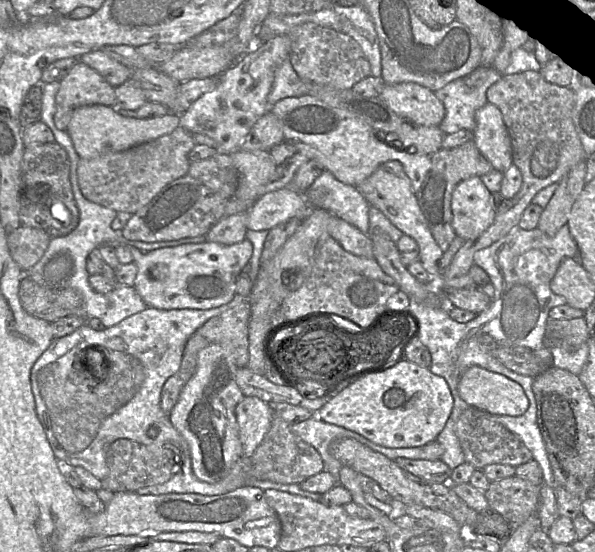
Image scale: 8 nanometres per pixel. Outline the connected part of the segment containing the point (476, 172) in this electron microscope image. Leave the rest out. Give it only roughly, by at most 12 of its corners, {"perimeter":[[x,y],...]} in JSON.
{"perimeter":[[471,139],[431,155],[415,192],[445,252],[455,239],[455,186],[493,170]]}

